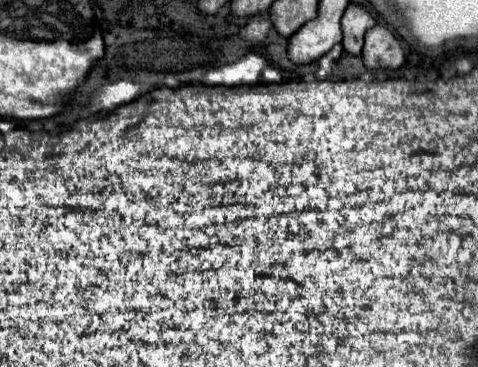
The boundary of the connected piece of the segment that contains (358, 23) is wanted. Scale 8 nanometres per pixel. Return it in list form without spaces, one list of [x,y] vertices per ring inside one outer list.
[[[349,5],[341,19],[343,29],[343,49],[349,55],[361,55],[365,31],[375,25],[373,15],[361,5]]]

